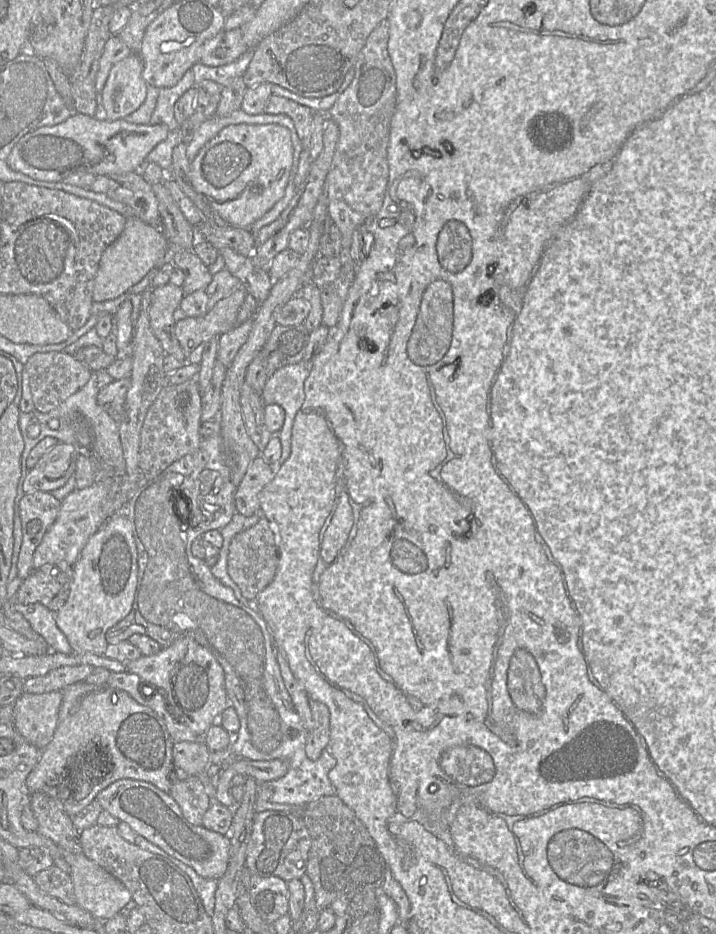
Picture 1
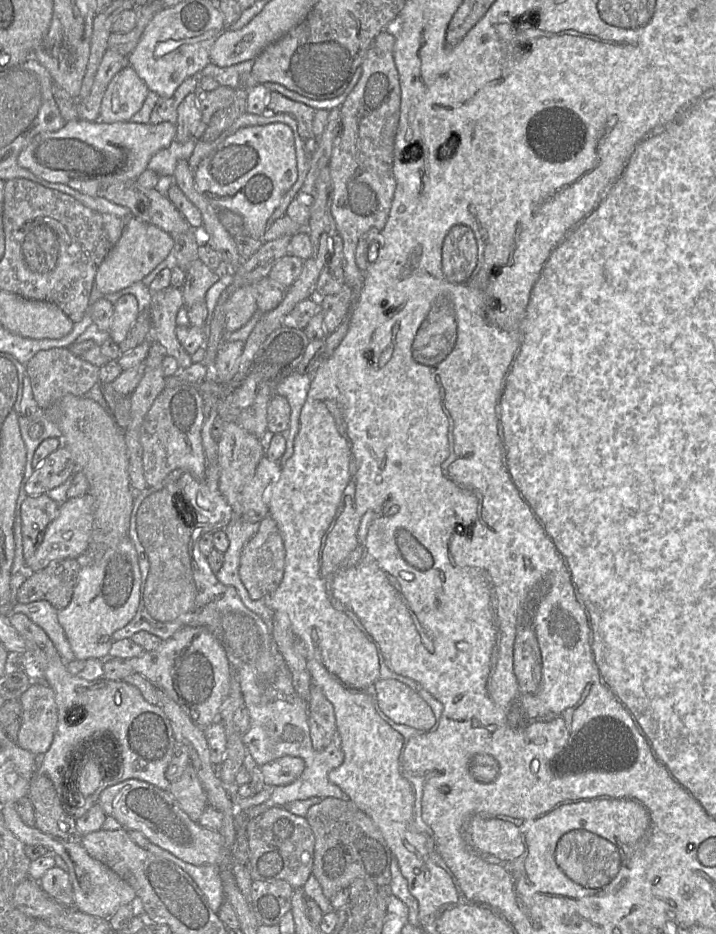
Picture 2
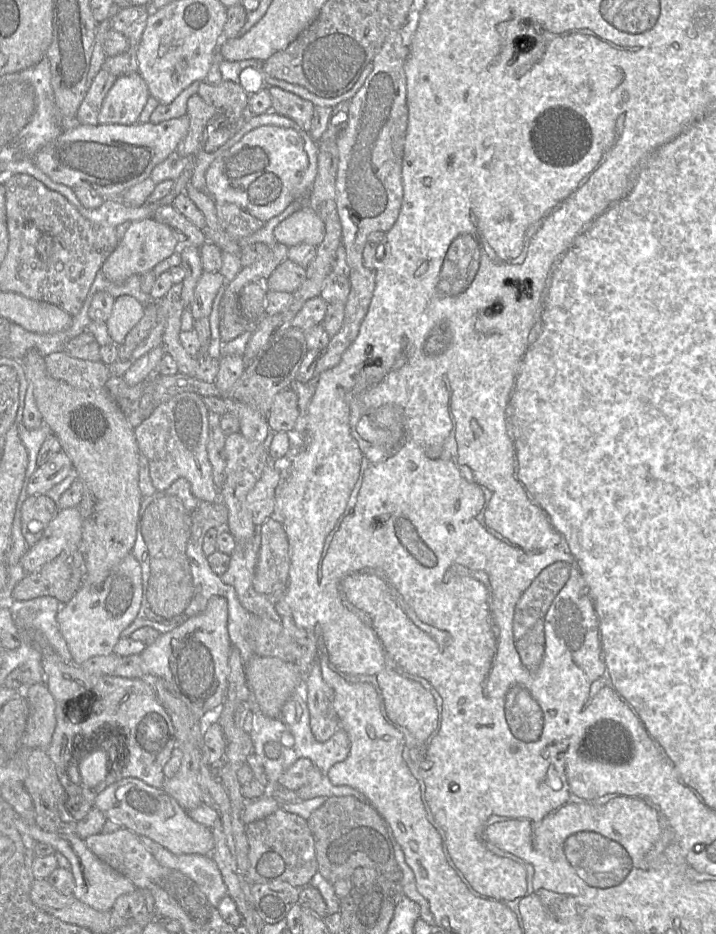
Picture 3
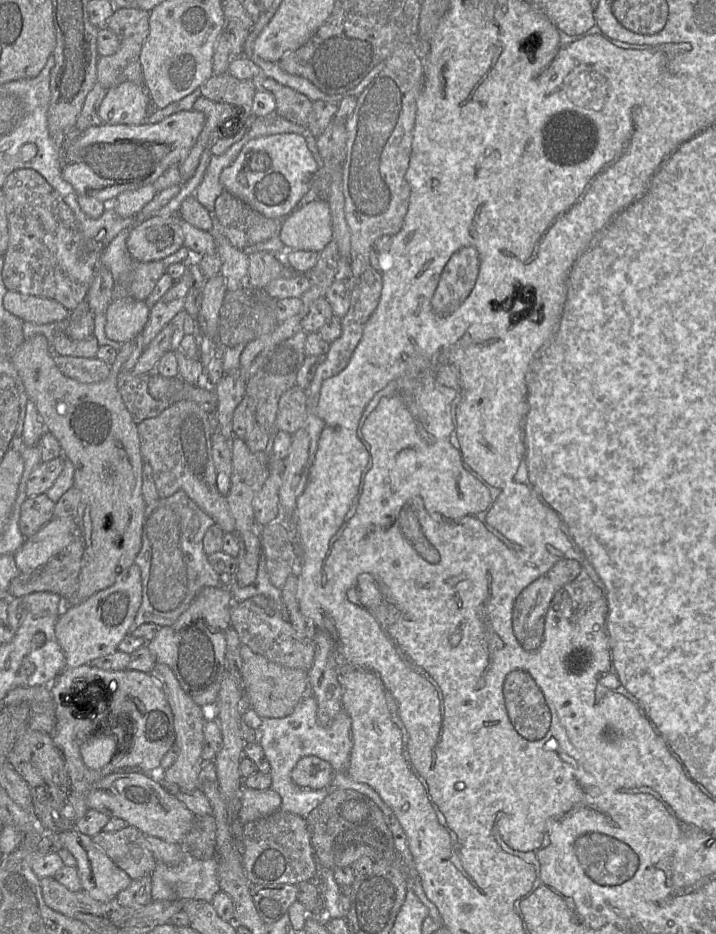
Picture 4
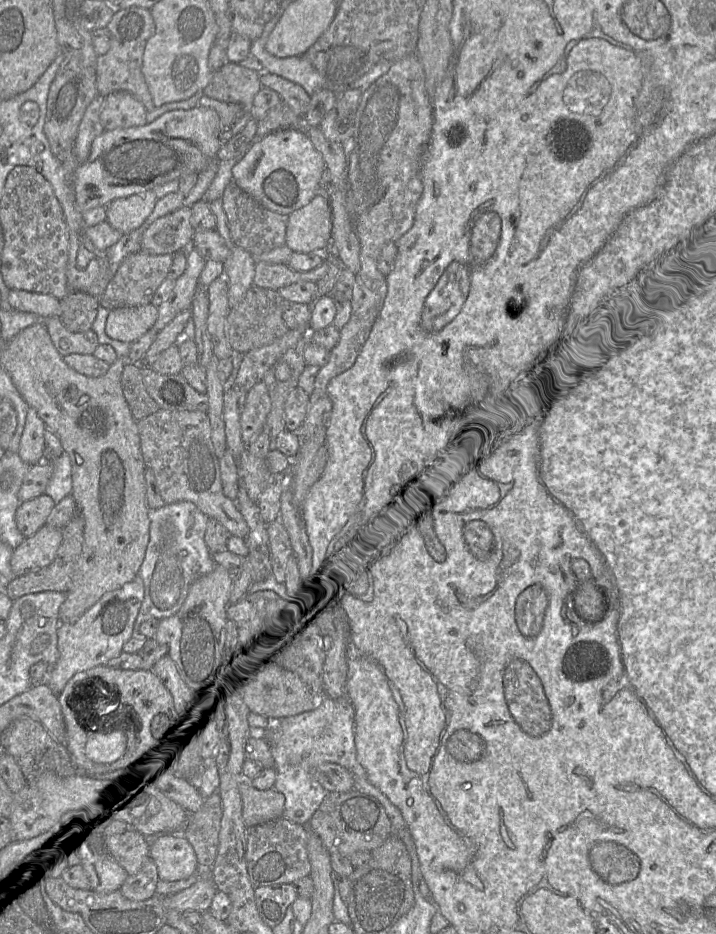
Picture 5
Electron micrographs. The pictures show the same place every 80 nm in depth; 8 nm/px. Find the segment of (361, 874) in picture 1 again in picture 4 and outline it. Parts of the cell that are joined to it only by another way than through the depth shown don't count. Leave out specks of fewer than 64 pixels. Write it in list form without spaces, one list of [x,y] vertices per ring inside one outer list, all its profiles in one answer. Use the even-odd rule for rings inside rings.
[[[331,790],[306,821],[318,868],[348,867],[362,857],[374,862],[396,858],[393,837],[382,811],[369,797],[355,790]]]

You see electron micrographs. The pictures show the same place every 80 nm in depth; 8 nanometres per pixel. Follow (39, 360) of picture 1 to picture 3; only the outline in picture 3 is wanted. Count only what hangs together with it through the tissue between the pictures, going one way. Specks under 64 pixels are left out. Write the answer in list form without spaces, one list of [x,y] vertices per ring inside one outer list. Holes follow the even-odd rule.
[[[66,351],[54,352],[44,357],[48,373],[80,390],[99,390],[105,388],[106,381],[111,377],[108,365],[102,361],[81,360],[71,357]]]

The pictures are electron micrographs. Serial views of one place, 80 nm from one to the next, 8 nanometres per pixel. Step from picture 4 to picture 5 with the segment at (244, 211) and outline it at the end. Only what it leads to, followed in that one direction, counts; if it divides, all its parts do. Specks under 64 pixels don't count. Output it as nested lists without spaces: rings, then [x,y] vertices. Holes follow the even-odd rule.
[[[234,182],[229,183],[225,188],[222,205],[229,223],[231,239],[236,246],[256,257],[274,248],[286,245],[286,229],[289,215],[266,209]]]

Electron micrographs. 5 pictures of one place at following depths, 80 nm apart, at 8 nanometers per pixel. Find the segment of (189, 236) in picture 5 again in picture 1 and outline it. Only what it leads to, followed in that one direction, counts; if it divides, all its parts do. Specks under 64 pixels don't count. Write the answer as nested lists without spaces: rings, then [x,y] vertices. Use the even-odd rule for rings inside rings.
[[[135,215],[126,219],[120,236],[102,254],[94,281],[94,302],[112,300],[140,282],[152,269],[169,260],[170,244],[159,227],[143,222]]]

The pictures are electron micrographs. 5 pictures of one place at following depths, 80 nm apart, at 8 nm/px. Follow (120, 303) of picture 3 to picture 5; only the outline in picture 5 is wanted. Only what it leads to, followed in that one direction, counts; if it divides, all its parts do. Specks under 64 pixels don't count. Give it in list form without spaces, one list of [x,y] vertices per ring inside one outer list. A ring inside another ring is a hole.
[[[151,303],[109,310],[106,334],[115,340],[132,343],[150,330],[157,320],[158,309]]]

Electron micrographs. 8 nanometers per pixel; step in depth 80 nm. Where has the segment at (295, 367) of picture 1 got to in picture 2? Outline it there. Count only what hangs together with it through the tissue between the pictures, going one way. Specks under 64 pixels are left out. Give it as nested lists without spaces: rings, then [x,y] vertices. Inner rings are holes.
[[[294,372],[283,379],[274,389],[274,394],[285,397],[290,405],[290,426],[286,433],[286,450],[281,457],[279,464],[284,465],[294,452],[294,442],[299,431],[300,414],[306,402],[307,394],[310,388],[314,374],[300,374]]]

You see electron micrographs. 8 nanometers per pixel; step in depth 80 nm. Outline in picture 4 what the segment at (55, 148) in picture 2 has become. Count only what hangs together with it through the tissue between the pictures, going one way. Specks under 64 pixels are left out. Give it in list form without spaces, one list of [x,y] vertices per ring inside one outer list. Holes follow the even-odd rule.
[[[196,110],[180,111],[158,123],[140,125],[107,125],[90,127],[78,132],[72,140],[65,141],[62,153],[62,175],[77,195],[93,197],[104,203],[112,203],[119,194],[153,184],[169,167],[178,165],[195,144],[205,124],[205,115]]]

